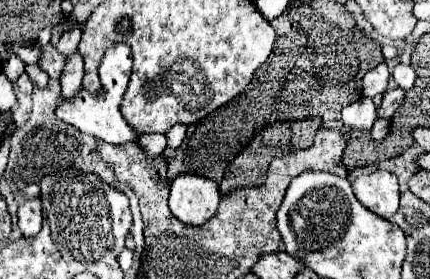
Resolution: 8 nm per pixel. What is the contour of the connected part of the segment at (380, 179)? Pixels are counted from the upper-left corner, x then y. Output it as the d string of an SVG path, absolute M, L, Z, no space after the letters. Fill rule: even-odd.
M376 171L370 175L360 175L352 187L356 199L382 219L390 219L398 211L398 181L392 173Z

